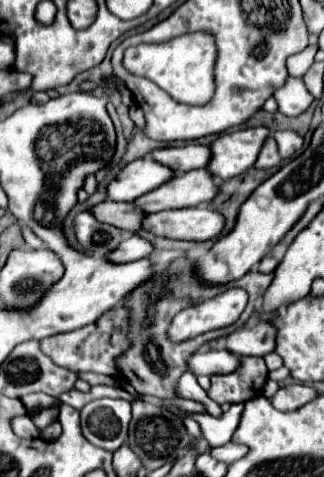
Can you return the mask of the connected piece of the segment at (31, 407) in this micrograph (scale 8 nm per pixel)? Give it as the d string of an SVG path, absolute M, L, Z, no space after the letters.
M30 393L28 397L24 397L24 399L20 399L20 401L22 401L22 405L24 405L28 417L36 417L40 411L44 411L44 409L52 409L52 407L60 405L58 399L54 399L54 397L46 397L44 393Z

